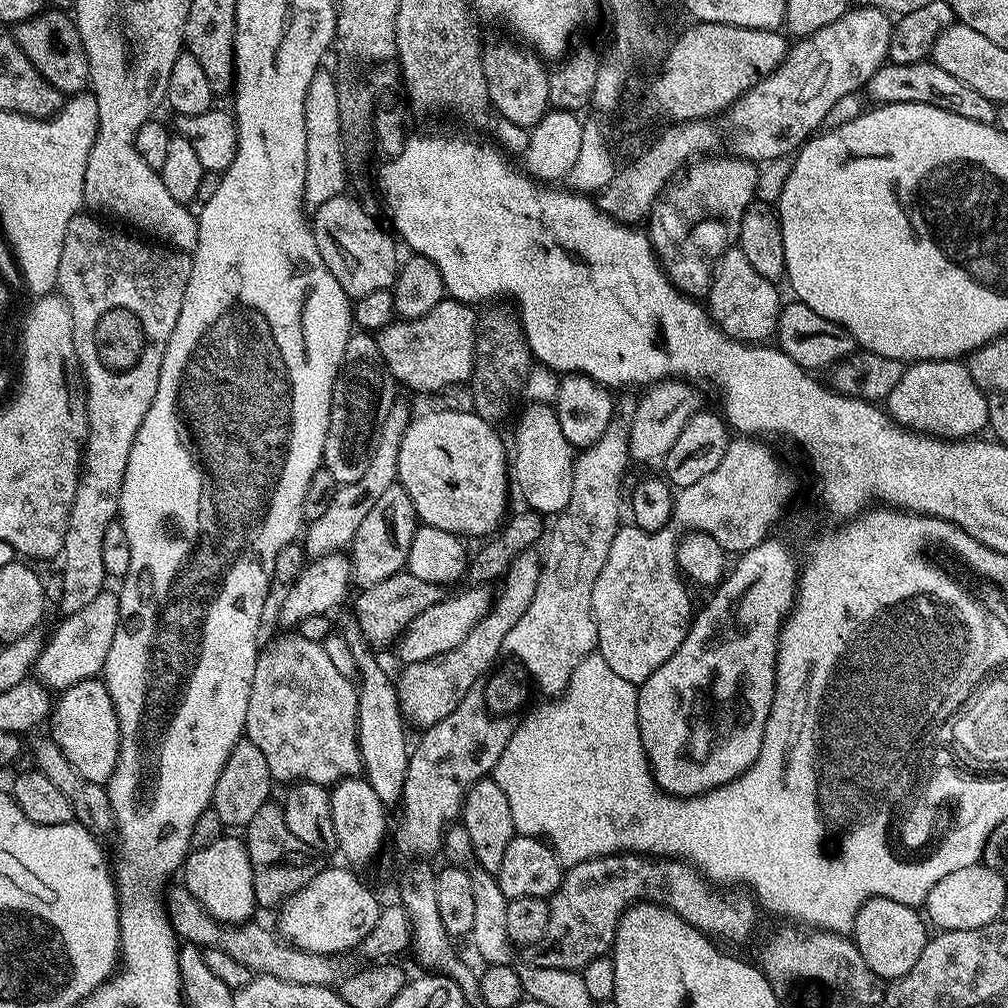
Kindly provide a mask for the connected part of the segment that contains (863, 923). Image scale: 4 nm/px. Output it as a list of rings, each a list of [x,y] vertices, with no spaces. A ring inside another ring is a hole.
[[[870,898],[858,910],[851,930],[866,966],[881,980],[898,980],[908,975],[908,971],[918,962],[922,950],[928,945],[930,928],[925,917],[920,916],[915,907],[890,898]],[[925,924],[925,925],[924,925]]]

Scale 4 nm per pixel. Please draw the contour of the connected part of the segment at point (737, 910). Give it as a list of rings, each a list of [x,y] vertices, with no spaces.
[[[622,852],[614,856],[591,856],[589,860],[573,864],[565,871],[558,890],[550,898],[552,917],[546,934],[539,942],[531,945],[530,963],[535,967],[581,971],[588,963],[611,953],[620,916],[631,904],[641,902],[663,904],[664,907],[677,912],[686,923],[694,926],[709,938],[721,936],[724,940],[748,940],[756,928],[758,904],[751,891],[717,890],[685,861],[659,856],[642,856],[634,852]]]

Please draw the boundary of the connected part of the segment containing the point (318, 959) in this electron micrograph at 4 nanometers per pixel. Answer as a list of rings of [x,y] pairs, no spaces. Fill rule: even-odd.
[[[182,886],[171,888],[169,887],[166,892],[166,907],[168,920],[177,937],[204,950],[210,948],[222,950],[222,954],[230,954],[230,958],[242,962],[246,970],[257,976],[269,976],[282,982],[294,982],[302,986],[336,988],[354,971],[354,965],[348,958],[341,958],[339,955],[326,956],[323,952],[307,952],[296,948],[273,929],[272,933],[270,929],[256,924],[257,922],[223,924],[206,911],[202,902],[194,898],[194,894],[190,894]]]

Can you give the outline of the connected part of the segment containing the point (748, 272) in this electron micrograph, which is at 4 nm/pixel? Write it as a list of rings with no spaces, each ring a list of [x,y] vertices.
[[[738,246],[725,250],[712,270],[712,286],[706,293],[706,307],[712,321],[733,340],[764,342],[776,331],[782,299],[777,285],[756,273]]]

